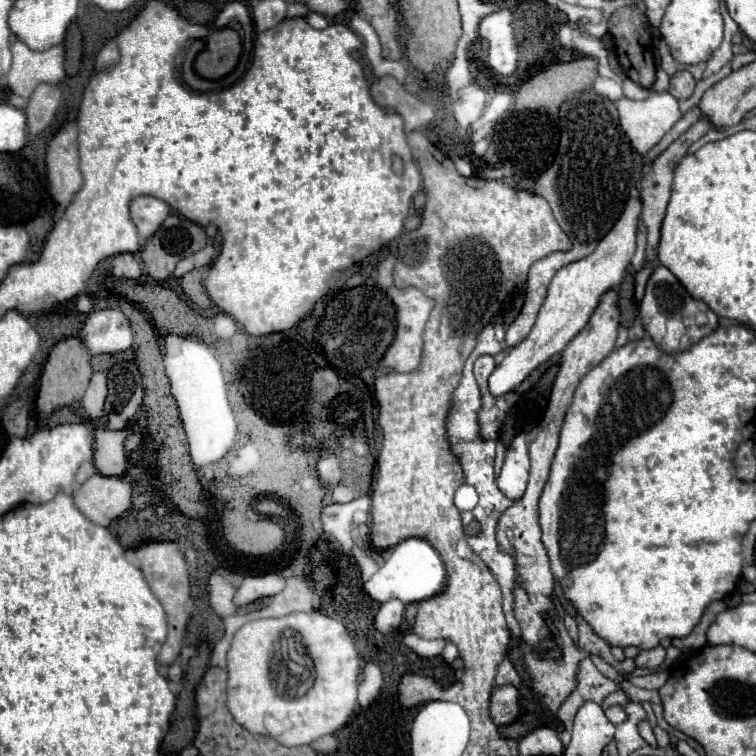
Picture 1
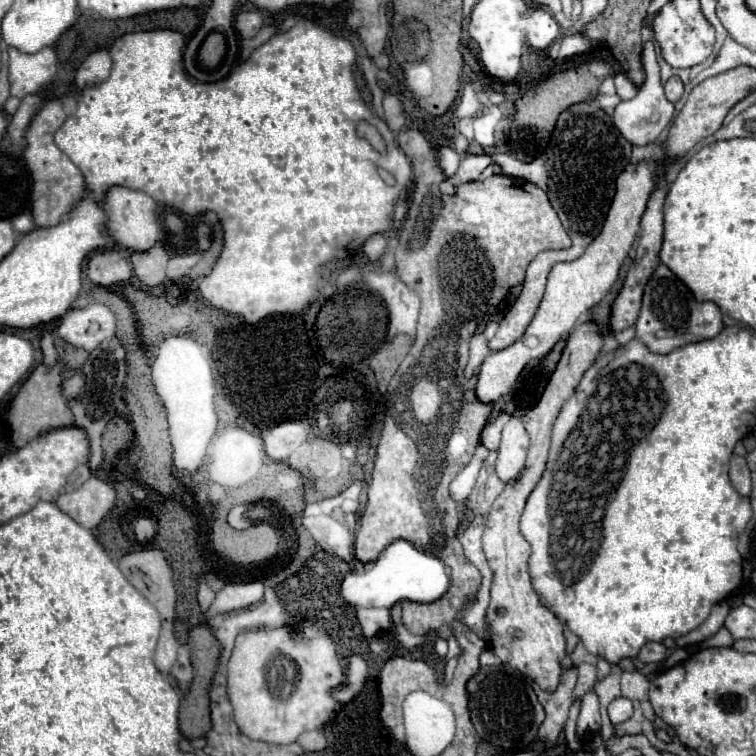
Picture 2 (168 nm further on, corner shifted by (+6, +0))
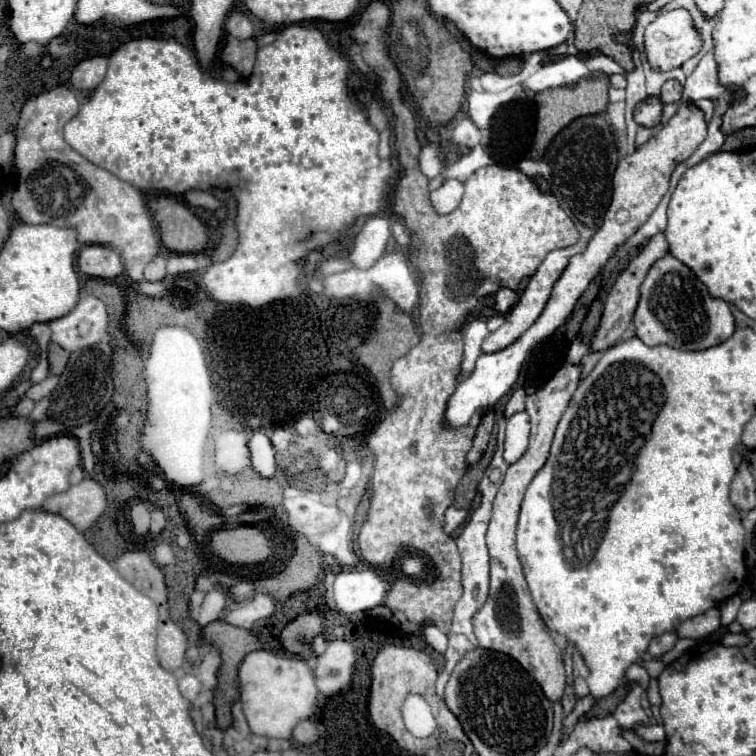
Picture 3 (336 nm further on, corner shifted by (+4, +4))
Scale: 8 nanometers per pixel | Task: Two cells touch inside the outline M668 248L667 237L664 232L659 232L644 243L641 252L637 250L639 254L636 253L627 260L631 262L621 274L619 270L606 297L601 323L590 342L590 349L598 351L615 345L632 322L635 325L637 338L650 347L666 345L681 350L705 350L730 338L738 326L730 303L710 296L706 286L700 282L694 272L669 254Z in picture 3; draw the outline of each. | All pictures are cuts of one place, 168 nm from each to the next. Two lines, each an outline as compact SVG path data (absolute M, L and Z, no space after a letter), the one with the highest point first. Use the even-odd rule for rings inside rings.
M659 232L654 236L651 236L649 241L644 243L643 250L640 249L641 252L637 250L639 254L636 253L627 260L627 262L630 260L631 262L629 262L629 266L627 266L621 274L621 270L619 270L617 277L610 288L610 292L606 297L601 323L590 342L590 349L593 349L593 351L604 350L620 341L621 335L626 332L633 322L635 311L637 311L637 306L639 305L641 284L645 281L651 266L653 266L657 260L669 253L668 248L669 244L667 243L667 237L664 232Z
M669 253L651 266L645 281L641 284L640 300L633 317L633 325L637 338L647 346L666 345L681 350L705 350L710 346L716 346L730 338L738 326L730 303L710 296L706 286L694 272Z

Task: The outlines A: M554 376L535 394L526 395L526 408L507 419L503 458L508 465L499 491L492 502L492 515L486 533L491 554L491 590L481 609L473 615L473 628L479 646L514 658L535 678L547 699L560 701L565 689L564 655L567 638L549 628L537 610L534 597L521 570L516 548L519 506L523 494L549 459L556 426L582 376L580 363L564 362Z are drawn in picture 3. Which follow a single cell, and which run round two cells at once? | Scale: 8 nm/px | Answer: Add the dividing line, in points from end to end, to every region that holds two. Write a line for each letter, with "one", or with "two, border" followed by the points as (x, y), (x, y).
A: two, border (524, 410), (528, 415), (530, 423), (528, 444), (520, 457), (508, 465)

